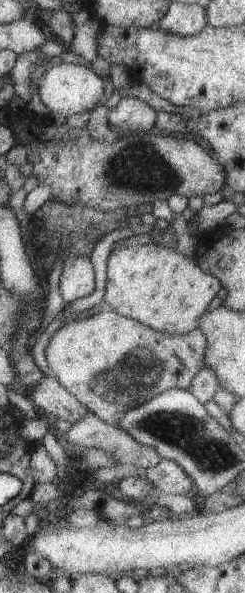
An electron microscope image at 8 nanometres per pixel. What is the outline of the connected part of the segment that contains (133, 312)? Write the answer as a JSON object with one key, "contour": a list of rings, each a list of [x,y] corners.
{"contour":[[[156,243],[111,249],[103,300],[111,309],[144,326],[169,335],[183,335],[197,328],[198,317],[221,284],[190,257]]]}

